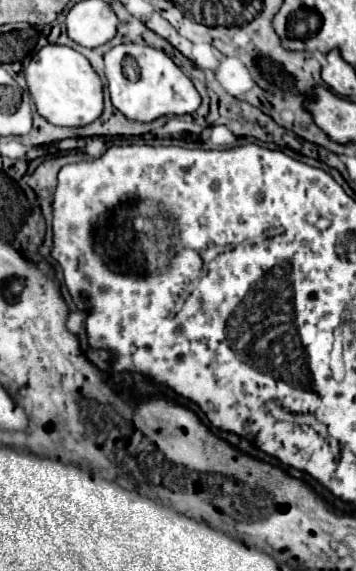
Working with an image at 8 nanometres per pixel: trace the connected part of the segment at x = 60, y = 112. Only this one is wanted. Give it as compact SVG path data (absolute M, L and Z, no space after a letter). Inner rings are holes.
M47 44L25 68L25 80L37 112L55 126L87 126L103 112L103 82L89 60L73 48Z

